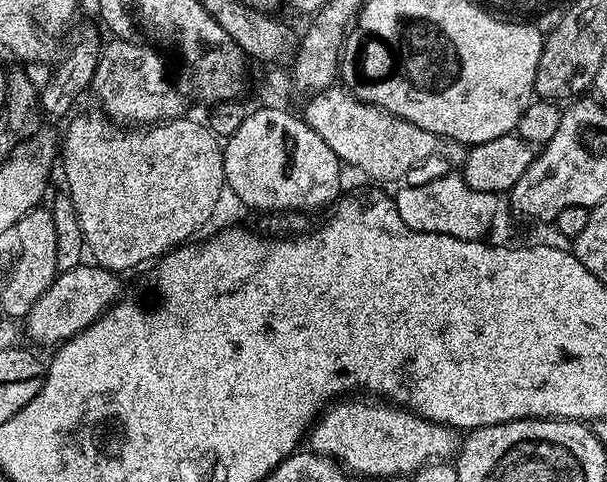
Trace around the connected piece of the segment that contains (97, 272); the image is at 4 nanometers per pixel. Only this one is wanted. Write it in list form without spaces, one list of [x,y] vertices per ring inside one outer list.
[[[81,262],[77,268],[60,272],[55,282],[41,294],[34,306],[30,306],[27,316],[23,317],[22,328],[27,339],[29,336],[36,344],[59,346],[74,334],[86,331],[120,299],[120,280],[117,273],[88,262]]]

